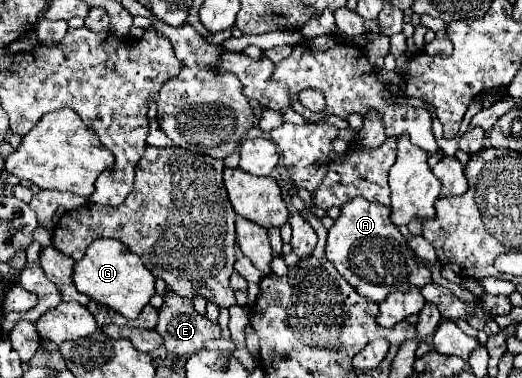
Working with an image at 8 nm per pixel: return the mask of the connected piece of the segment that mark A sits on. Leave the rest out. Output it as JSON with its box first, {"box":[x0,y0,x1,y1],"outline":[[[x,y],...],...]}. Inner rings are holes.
{"box":[326,197,434,303],"outline":[[[356,197],[340,209],[340,217],[328,229],[326,257],[358,295],[376,303],[384,301],[394,291],[408,291],[410,285],[424,287],[426,283],[434,283],[432,273],[408,251],[402,233],[388,223],[388,207],[370,203],[364,197]]]}

